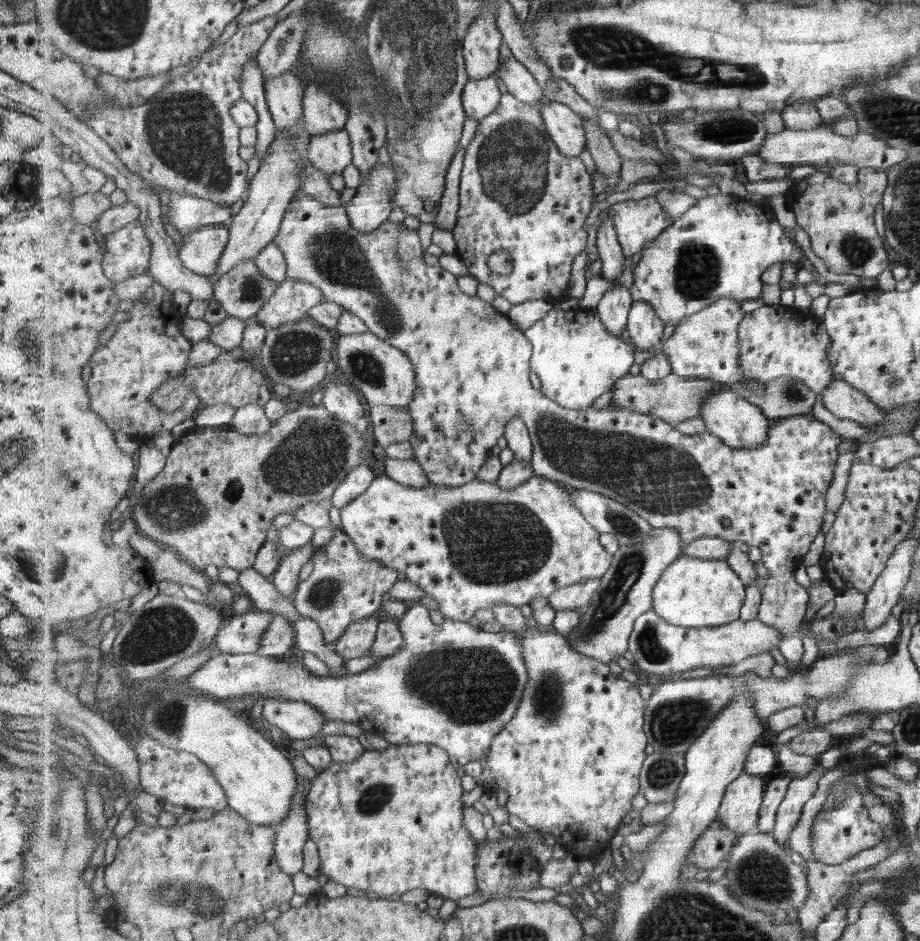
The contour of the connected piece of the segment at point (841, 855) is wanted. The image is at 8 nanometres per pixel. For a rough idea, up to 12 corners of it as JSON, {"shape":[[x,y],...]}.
{"shape":[[857,788],[811,826],[813,858],[841,865],[878,846],[879,822],[869,818]]}

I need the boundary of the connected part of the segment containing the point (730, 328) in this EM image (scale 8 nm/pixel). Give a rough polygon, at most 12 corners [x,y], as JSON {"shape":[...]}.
{"shape":[[738,301],[684,318],[660,348],[681,377],[744,381]]}

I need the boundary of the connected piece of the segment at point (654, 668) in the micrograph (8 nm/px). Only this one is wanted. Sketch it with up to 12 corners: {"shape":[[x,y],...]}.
{"shape":[[649,609],[628,650],[647,673],[739,664],[779,647],[759,618],[694,629]]}

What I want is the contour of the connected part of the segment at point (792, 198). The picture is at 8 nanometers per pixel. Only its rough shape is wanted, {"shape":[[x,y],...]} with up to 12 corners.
{"shape":[[816,171],[787,194],[831,273],[876,279],[887,171]]}

